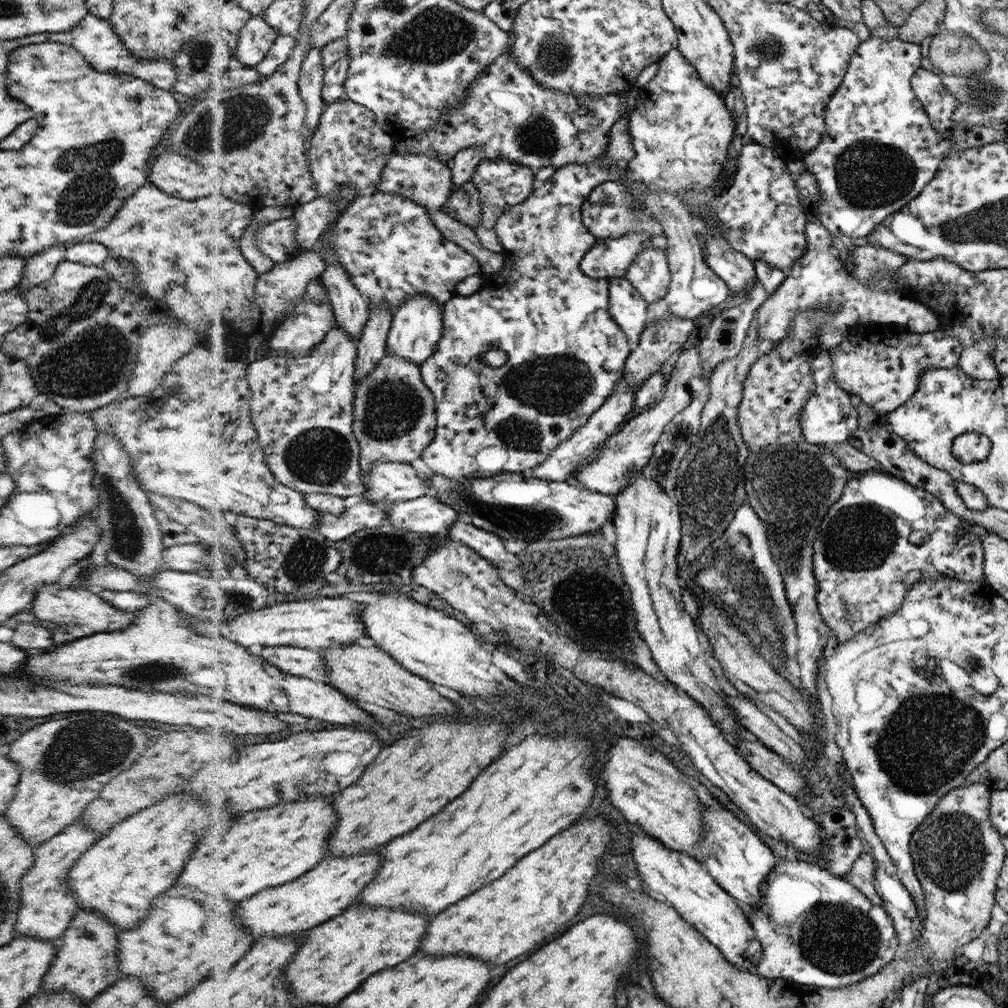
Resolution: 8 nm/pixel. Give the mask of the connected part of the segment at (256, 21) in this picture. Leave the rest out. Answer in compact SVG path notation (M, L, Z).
M255 15L244 27L240 38L239 49L236 50L238 65L256 67L268 56L282 31L274 27L266 15Z

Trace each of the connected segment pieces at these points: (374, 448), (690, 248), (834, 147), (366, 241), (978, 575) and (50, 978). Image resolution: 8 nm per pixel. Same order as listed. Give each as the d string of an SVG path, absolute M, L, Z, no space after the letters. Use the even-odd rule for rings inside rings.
M386 356L376 366L372 375L362 381L355 400L355 434L363 447L363 473L370 476L378 462L411 463L423 458L425 450L431 446L439 429L439 406L431 387L424 381L423 366L402 356Z
M648 193L647 208L666 228L663 237L664 249L671 265L671 284L667 286L667 296L660 304L652 304L652 308L658 308L664 317L667 317L668 313L674 313L675 316L686 317L689 320L718 309L719 304L724 303L732 291L728 283L708 266L688 206L672 193Z
M879 36L870 37L868 40L855 50L854 56L851 58L848 66L847 74L843 78L842 84L836 90L835 95L831 98L830 104L827 105L826 110L826 135L812 152L804 156L803 161L806 164L806 171L816 179L818 187L820 188L820 203L817 204L817 213L824 229L827 229L831 234L860 238L868 237L868 234L878 227L882 227L882 223L886 221L893 213L896 213L902 206L906 206L912 198L916 198L924 186L936 176L936 173L941 170L943 162L948 154L948 150L952 148L952 139L944 137L939 131L932 126L931 117L927 113L926 107L918 99L911 86L912 75L921 67L923 60L922 51L920 51L920 44L913 42L906 42L894 37L891 39L882 38Z
M380 190L360 194L349 204L334 222L324 249L330 249L330 253L344 263L344 267L354 277L361 292L368 296L372 306L390 304L395 311L419 293L435 296L446 305L458 297L458 286L464 278L479 274L482 270L475 255L439 230L431 210L411 198Z
M872 469L862 472L853 472L851 474L851 480L848 480L846 488L844 488L843 496L835 502L834 505L827 512L825 523L820 525L819 536L815 542L815 577L819 580L819 593L816 596L816 601L819 602L819 611L823 614L824 621L828 623L828 626L832 628L836 635L836 642L838 644L854 637L856 633L867 629L872 623L883 620L884 617L891 616L896 612L899 612L902 608L904 601L907 600L908 592L911 592L912 585L920 584L920 581L939 580L943 576L948 575L950 578L958 578L963 582L974 582L982 579L982 550L962 550L962 548L970 548L972 544L976 546L976 540L978 540L978 534L970 536L970 521L963 519L955 512L948 510L943 502L940 502L939 498L936 498L931 491L918 488L906 481L900 479L886 470ZM912 532L928 532L928 540L918 545L911 544L910 534Z
M80 909L70 922L70 926L64 931L58 944L56 957L52 960L52 965L48 967L48 974L44 976L40 990L44 990L44 992L64 992L64 988L66 988L68 992L76 994L82 1002L90 1002L102 990L106 990L110 984L114 984L118 980L118 930L102 914L98 914L94 910Z

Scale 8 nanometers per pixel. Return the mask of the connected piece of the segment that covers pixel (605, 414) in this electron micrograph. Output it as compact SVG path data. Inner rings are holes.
M622 378L616 385L616 393L607 398L607 401L595 412L594 416L587 421L587 424L582 429L576 430L568 440L560 442L555 452L552 452L551 456L548 456L542 465L538 465L535 469L530 469L527 472L528 476L540 480L550 480L550 482L565 481L572 472L576 471L576 466L578 466L582 460L588 460L588 456L590 456L610 434L614 435L614 432L617 432L616 428L622 426L628 419L628 416L630 416L630 412L633 412L632 408L635 405L635 396L638 392L636 392L634 387L630 388L630 386L631 382Z

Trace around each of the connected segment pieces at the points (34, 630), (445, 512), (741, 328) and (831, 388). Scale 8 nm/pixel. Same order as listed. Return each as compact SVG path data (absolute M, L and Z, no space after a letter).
M19 623L13 628L12 643L26 651L30 650L30 655L42 654L53 646L53 633L37 623Z
M435 493L416 500L390 503L388 513L392 525L431 535L449 532L454 522L463 519L458 507L444 503Z
M756 278L756 282L750 286L750 292L747 295L747 301L737 308L724 310L722 315L717 316L712 326L707 330L706 336L702 339L700 348L700 356L702 356L702 366L704 375L708 379L711 378L712 370L716 369L722 362L738 357L742 350L743 343L748 339L747 335L750 328L754 325L755 313L758 308L769 298L764 291L762 282Z
M820 351L810 359L811 370L814 372L815 392L803 410L801 422L805 442L813 445L830 445L846 442L849 437L859 430L859 409L855 406L854 399L835 380L830 351Z

